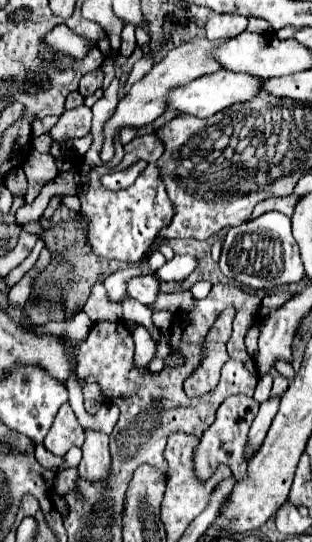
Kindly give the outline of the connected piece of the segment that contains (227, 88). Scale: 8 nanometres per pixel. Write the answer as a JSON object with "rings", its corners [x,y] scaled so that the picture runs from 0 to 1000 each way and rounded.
{"rings":[[[705,127],[692,135],[673,138],[647,138],[635,146],[622,146],[603,157],[583,157],[571,164],[558,164],[538,179],[538,201],[571,201],[577,208],[609,208],[628,216],[679,216],[686,208],[750,194],[750,190],[788,190],[821,183],[833,172],[846,168],[846,146],[801,138],[801,135],[750,135],[731,127]]]}

